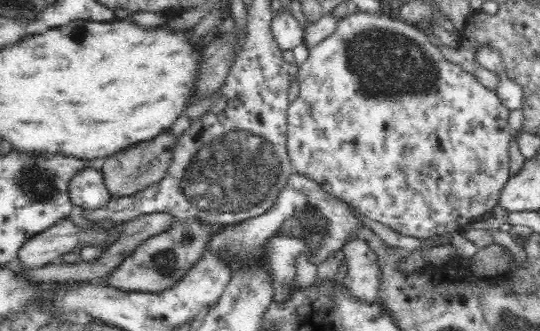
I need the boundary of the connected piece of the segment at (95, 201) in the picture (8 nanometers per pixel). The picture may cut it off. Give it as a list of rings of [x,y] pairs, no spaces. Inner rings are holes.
[[[99,169],[79,174],[71,183],[70,192],[74,205],[84,211],[103,209],[111,200]]]

